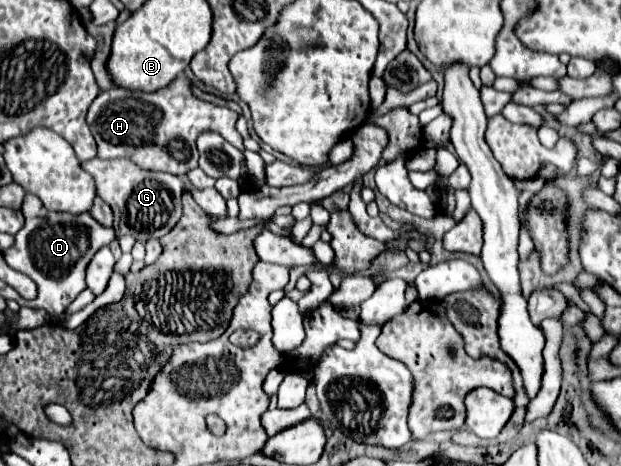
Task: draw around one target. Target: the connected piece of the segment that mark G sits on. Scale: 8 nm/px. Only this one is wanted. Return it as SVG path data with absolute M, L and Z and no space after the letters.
M92 158L82 162L82 168L92 174L96 182L98 196L106 200L114 212L114 230L118 236L132 234L138 242L146 242L150 238L162 238L168 234L182 216L182 178L166 172L150 172L142 170L128 158L120 160L100 160Z

